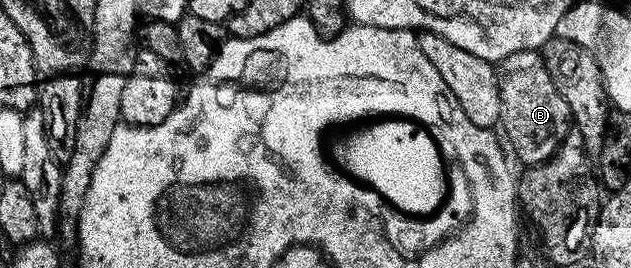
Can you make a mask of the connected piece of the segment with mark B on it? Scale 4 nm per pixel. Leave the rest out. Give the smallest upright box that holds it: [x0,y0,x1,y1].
[497,51,573,166]

